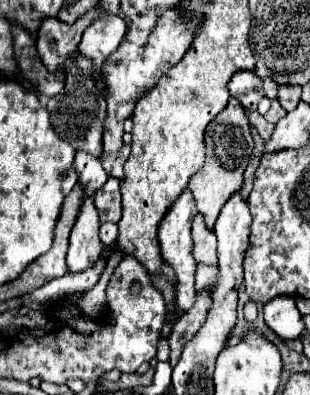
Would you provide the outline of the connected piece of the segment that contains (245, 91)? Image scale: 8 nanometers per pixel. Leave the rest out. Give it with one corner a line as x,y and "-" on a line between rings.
252,71
234,73
228,83
228,89
230,89
230,95
234,99
238,99
242,103
242,107
248,111
254,111
258,107
260,99
264,97
262,79
256,77

